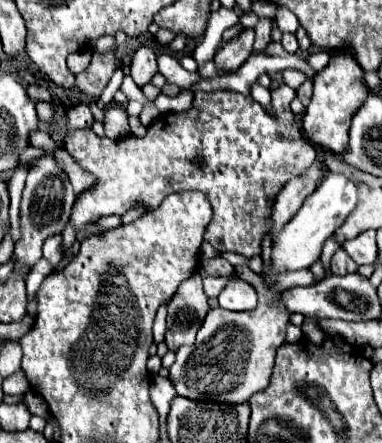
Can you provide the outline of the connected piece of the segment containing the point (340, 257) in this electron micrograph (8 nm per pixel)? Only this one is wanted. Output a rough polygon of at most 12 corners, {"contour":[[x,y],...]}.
{"contour":[[343,249],[331,257],[331,273],[355,273],[357,265]]}

